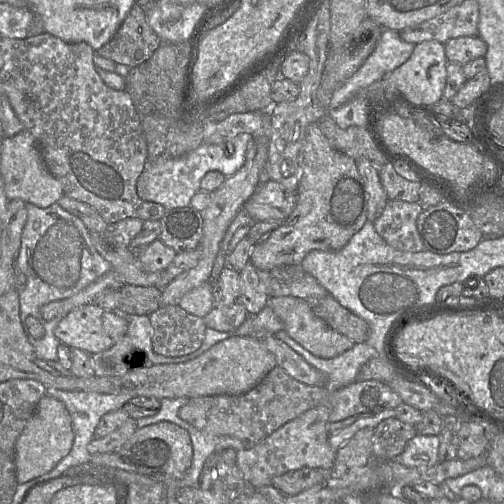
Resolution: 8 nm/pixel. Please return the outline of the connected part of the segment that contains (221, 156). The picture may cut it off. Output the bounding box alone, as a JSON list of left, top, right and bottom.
[137,133,253,211]

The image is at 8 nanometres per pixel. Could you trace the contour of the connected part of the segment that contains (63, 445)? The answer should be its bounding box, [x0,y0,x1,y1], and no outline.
[15,395,74,482]

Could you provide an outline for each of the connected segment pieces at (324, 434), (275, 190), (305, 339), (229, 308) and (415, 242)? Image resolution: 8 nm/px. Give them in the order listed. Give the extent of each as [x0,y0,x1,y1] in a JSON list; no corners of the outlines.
[[236,406,336,489],[243,180,297,222],[267,296,355,358],[203,265,249,332],[373,199,425,252]]

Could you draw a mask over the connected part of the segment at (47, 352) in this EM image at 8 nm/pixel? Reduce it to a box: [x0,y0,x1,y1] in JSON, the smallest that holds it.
[21,315,72,375]

